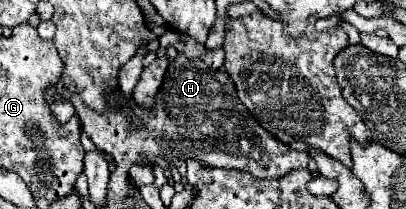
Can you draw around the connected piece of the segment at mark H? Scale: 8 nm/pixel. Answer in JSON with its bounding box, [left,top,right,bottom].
[80,53,308,179]

